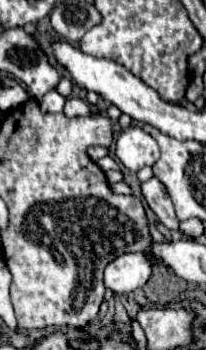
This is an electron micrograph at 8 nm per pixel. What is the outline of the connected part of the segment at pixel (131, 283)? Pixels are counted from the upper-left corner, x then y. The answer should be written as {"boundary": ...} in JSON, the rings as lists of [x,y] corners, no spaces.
{"boundary":[[[125,253],[105,267],[105,287],[113,293],[133,293],[151,277],[151,265],[143,253]]]}

